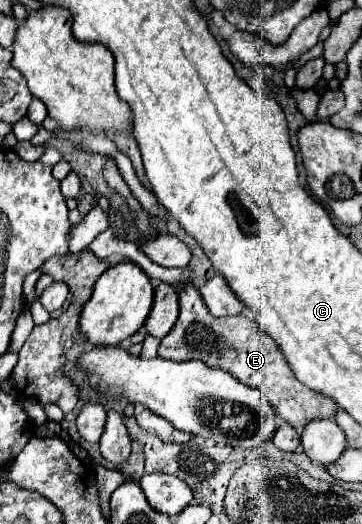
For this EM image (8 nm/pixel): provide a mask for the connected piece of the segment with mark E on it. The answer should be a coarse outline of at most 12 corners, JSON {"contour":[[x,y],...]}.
{"contour":[[190,282],[160,358],[202,360],[260,390],[302,432],[334,418],[246,314],[214,318]]}

